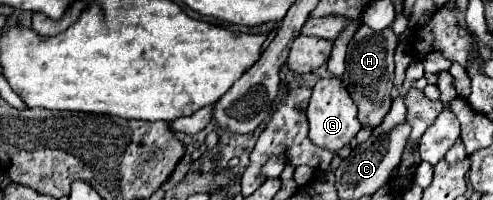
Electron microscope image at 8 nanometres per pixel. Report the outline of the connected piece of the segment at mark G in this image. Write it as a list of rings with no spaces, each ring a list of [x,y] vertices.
[[[334,76],[322,78],[322,80],[316,82],[316,86],[312,88],[310,102],[308,102],[306,118],[308,118],[308,124],[310,124],[308,138],[312,140],[312,144],[326,148],[330,152],[338,152],[344,146],[348,146],[352,142],[352,138],[358,134],[358,130],[362,128],[362,124],[356,118],[356,106],[350,100],[350,94],[342,86],[342,82]]]

